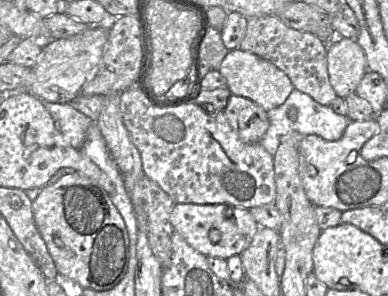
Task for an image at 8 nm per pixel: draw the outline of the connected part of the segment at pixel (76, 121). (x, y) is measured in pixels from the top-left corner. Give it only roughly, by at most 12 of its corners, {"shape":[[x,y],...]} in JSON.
{"shape":[[40,101],[64,140],[81,149],[96,122],[72,103]]}

